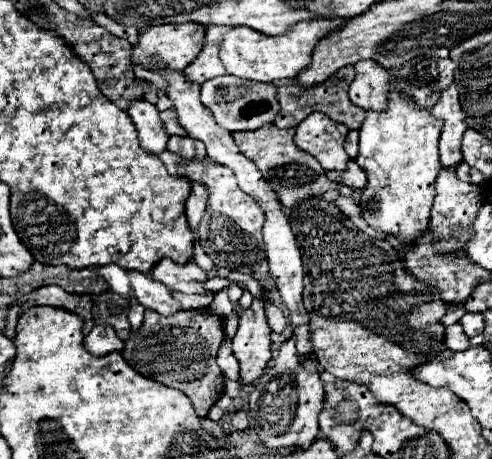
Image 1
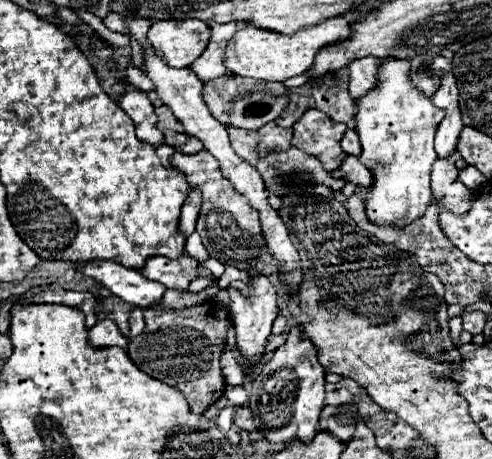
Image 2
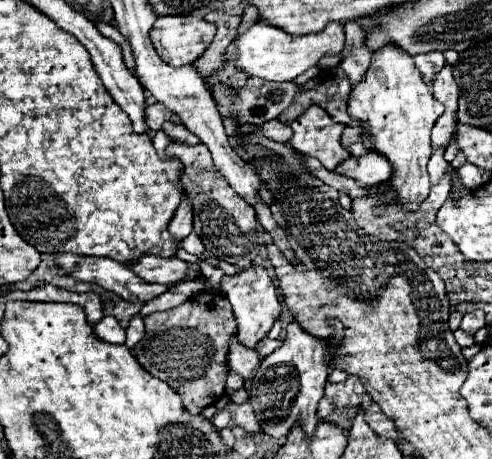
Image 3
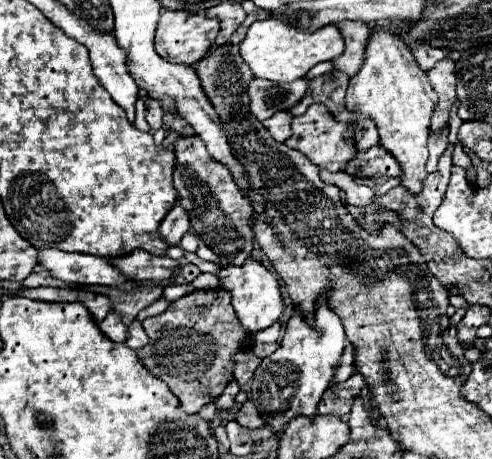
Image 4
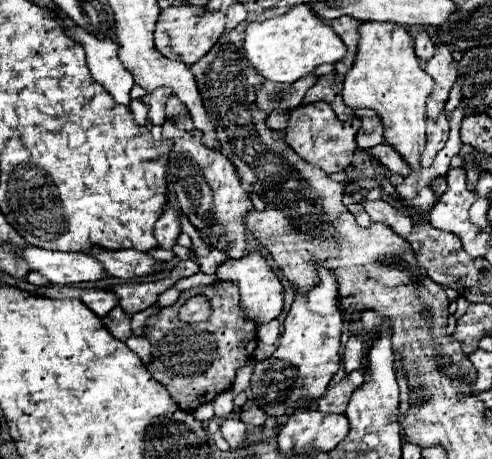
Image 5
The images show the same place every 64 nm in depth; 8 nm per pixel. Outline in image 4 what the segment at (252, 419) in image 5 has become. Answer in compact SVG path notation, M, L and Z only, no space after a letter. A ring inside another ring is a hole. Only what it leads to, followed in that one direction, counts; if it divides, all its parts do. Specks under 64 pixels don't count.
M250 402L242 404L242 408L236 414L236 422L244 428L260 428L264 426L264 420L260 420L260 414L256 412L254 406L250 406Z

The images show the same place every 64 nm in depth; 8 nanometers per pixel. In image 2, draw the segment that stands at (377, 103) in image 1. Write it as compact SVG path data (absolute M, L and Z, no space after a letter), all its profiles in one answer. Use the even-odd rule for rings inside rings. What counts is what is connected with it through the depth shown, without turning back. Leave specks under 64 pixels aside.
M366 56L362 60L354 60L352 64L348 64L350 68L350 96L352 100L356 100L356 96L362 96L364 92L368 92L368 88L372 88L372 84L376 84L376 58Z

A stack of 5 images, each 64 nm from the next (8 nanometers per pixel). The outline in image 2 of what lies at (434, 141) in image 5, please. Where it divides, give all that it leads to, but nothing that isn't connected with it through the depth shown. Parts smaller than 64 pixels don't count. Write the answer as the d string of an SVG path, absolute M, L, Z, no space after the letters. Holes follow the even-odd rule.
M436 160L432 170L432 192L434 200L442 210L448 210L456 216L468 214L472 208L472 202L476 198L476 192L466 188L458 180L458 168L446 160Z

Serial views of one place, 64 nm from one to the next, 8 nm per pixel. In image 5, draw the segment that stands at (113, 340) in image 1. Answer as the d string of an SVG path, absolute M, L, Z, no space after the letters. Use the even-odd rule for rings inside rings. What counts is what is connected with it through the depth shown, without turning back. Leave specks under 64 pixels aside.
M112 308L112 312L102 320L102 324L108 328L108 332L116 338L116 340L122 340L126 342L126 338L132 334L130 330L130 318L128 314L122 310L122 308Z

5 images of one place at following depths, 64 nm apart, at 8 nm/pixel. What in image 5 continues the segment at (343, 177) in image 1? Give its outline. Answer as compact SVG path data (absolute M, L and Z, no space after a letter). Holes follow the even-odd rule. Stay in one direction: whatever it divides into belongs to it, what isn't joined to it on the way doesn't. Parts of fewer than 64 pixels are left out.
M378 144L374 148L368 150L370 158L376 160L378 164L382 164L384 168L388 168L392 174L400 174L400 176L408 176L410 168L408 164L402 160L400 154L396 154L394 148L390 148L388 144Z

